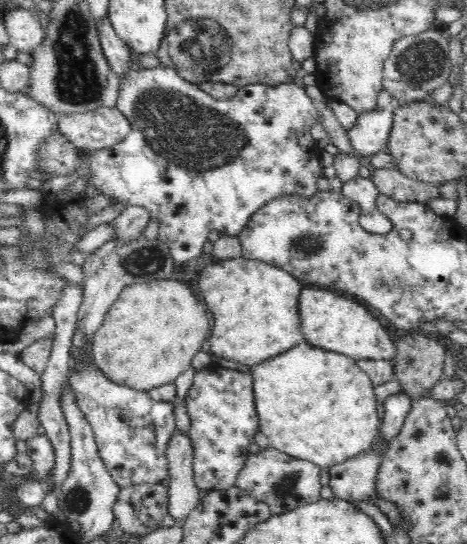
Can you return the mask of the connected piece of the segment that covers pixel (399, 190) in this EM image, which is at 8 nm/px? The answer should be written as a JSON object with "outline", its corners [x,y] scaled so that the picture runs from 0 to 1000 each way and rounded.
{"outline":[[[846,307],[801,309],[790,329],[801,335],[809,357],[854,371],[914,375],[916,369],[942,364],[949,353],[942,344],[887,333],[861,322]]]}

